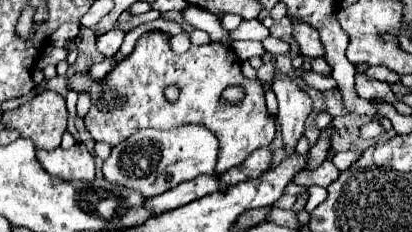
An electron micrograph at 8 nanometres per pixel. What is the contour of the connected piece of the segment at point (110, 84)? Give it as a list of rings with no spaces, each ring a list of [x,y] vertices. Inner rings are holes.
[[[149,30],[137,40],[133,52],[125,60],[121,60],[109,76],[105,76],[99,82],[91,82],[89,78],[79,78],[79,74],[75,74],[69,82],[69,88],[73,88],[77,92],[89,92],[91,94],[91,110],[85,116],[85,126],[97,142],[107,142],[111,146],[117,146],[123,140],[127,140],[137,128],[165,128],[167,130],[167,128],[177,128],[183,124],[207,126],[209,130],[215,132],[215,136],[221,142],[215,174],[221,174],[221,172],[241,164],[253,150],[269,146],[273,136],[275,136],[275,118],[267,112],[263,84],[259,80],[247,80],[241,74],[241,62],[237,58],[237,54],[229,46],[215,44],[215,42],[205,44],[205,46],[191,46],[189,52],[177,54],[171,50],[169,38],[161,30]],[[169,84],[181,86],[181,98],[175,104],[167,102],[163,96],[163,90]],[[231,84],[239,84],[245,88],[245,100],[243,102],[239,102],[239,104],[221,102],[221,92]]]

